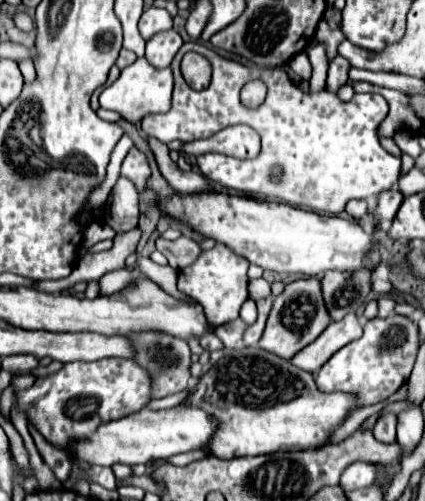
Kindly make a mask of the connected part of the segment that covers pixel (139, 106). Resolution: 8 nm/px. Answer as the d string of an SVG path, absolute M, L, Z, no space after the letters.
M139 57L133 65L125 67L119 79L105 87L99 95L99 103L103 109L111 109L121 113L127 121L135 123L143 119L147 113L165 113L171 107L171 91L173 91L173 73L171 67L155 69L145 57Z

